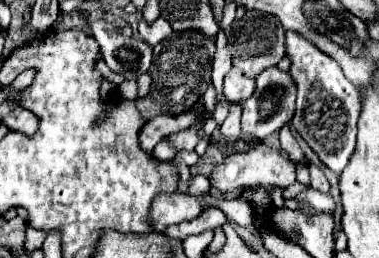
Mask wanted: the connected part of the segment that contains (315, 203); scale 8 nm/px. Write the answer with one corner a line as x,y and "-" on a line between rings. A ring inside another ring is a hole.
308,189
306,193
300,193
296,197
296,201
308,201
314,209
318,209
320,213
332,213
336,209
336,203
332,199
332,195
328,193
318,193
316,189

